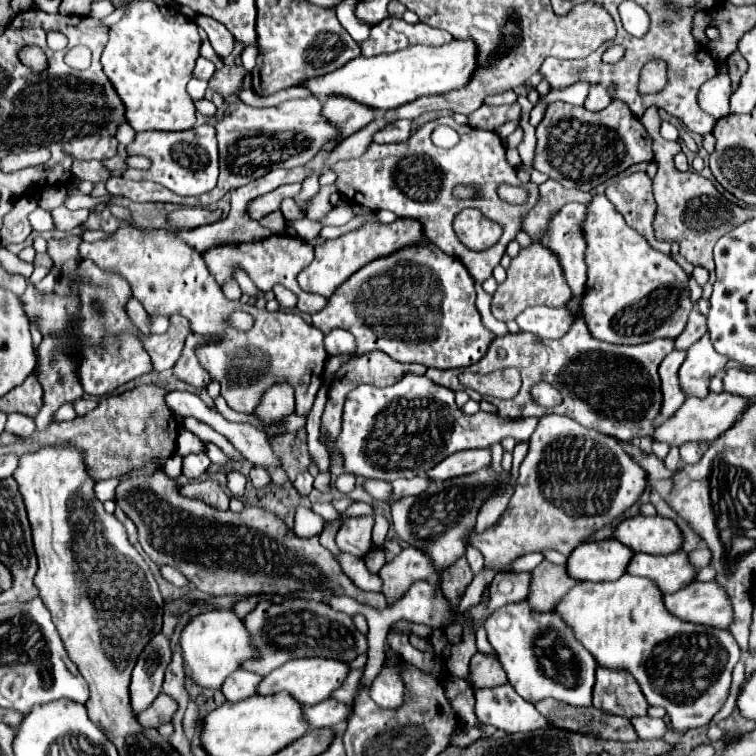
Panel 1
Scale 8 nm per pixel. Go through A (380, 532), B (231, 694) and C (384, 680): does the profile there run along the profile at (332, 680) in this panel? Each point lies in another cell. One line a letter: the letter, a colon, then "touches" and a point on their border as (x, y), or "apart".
A: apart
B: touches (258, 684)
C: apart

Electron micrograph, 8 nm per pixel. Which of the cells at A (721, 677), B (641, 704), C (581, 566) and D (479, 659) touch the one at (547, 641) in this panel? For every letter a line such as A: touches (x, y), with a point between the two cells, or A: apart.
A: touches (575, 637)
B: touches (594, 685)
C: apart
D: touches (502, 668)

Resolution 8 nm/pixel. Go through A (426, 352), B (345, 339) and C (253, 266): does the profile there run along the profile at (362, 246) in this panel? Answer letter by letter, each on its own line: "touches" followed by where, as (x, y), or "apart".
A: touches (374, 259)
B: apart
C: touches (301, 287)

